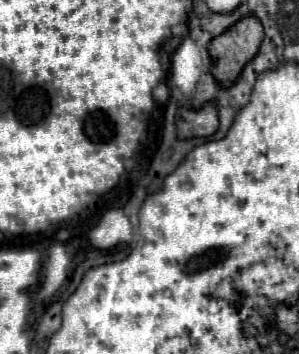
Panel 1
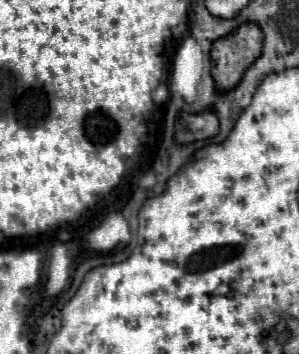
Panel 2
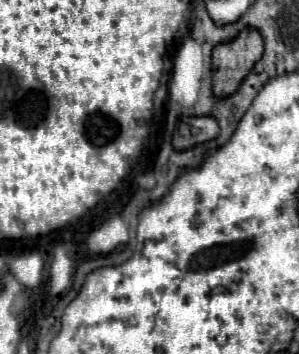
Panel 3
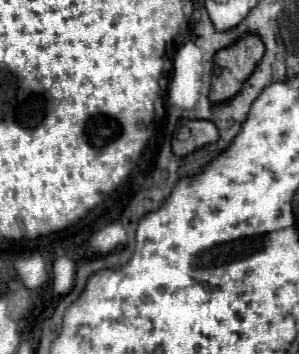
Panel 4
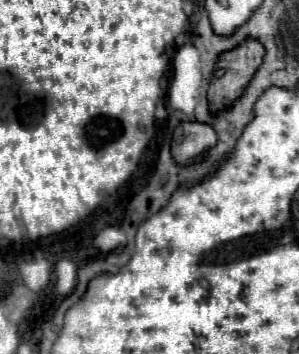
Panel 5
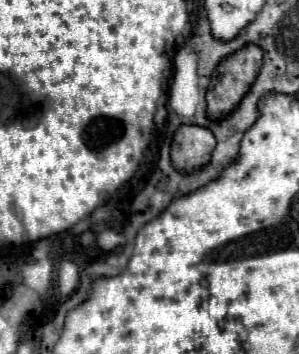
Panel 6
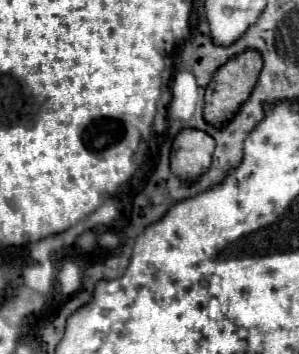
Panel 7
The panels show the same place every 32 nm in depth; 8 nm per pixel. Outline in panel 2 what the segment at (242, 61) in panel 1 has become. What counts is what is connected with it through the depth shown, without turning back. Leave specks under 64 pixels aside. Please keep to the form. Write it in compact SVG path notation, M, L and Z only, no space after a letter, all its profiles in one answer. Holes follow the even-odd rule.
M244 22L228 36L218 38L212 44L212 78L220 92L232 90L244 70L260 56L262 28L254 22Z

